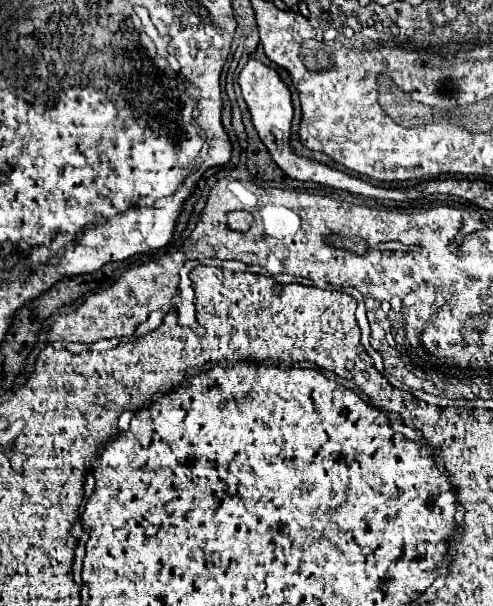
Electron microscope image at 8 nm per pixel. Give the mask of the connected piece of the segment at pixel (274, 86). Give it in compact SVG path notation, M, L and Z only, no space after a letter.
M251 59L243 67L243 71L239 75L239 85L241 85L241 91L243 91L243 99L247 101L247 107L249 107L251 121L253 121L255 129L257 129L261 141L265 143L265 147L269 149L273 161L283 169L283 173L287 173L289 177L299 179L299 181L315 181L315 183L321 183L321 185L329 185L329 187L335 187L335 189L343 189L343 191L373 197L373 199L379 199L379 197L381 199L383 197L393 199L391 189L371 185L365 179L351 177L351 175L347 175L343 171L337 171L337 169L331 169L331 167L327 167L327 165L323 165L319 161L297 155L291 149L291 121L293 121L293 113L295 113L293 103L291 103L291 91L289 91L289 87L283 83L283 79L279 77L279 73L273 67L267 67L261 61Z

